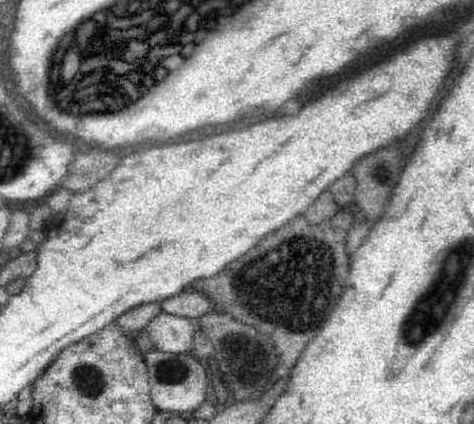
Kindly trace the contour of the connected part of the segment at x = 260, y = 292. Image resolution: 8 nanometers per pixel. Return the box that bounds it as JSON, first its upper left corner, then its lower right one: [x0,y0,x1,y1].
[200,209,353,385]

